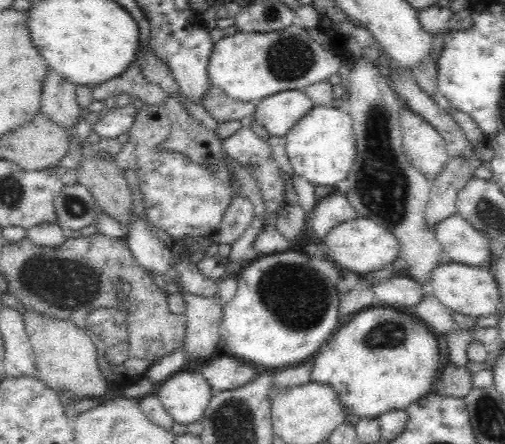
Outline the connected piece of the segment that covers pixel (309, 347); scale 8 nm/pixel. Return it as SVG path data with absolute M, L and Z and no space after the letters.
M286 251L259 255L244 264L235 278L236 292L231 301L223 307L222 313L222 344L228 355L238 357L259 369L296 365L309 361L338 327L338 303L341 294L336 290L334 281L326 279L320 271L314 269L304 252Z

